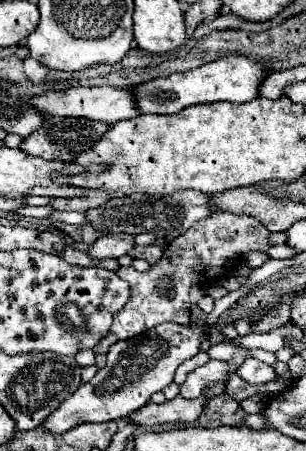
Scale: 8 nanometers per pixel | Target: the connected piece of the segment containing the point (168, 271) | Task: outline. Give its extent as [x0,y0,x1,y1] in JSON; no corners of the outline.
[94,212,272,354]

